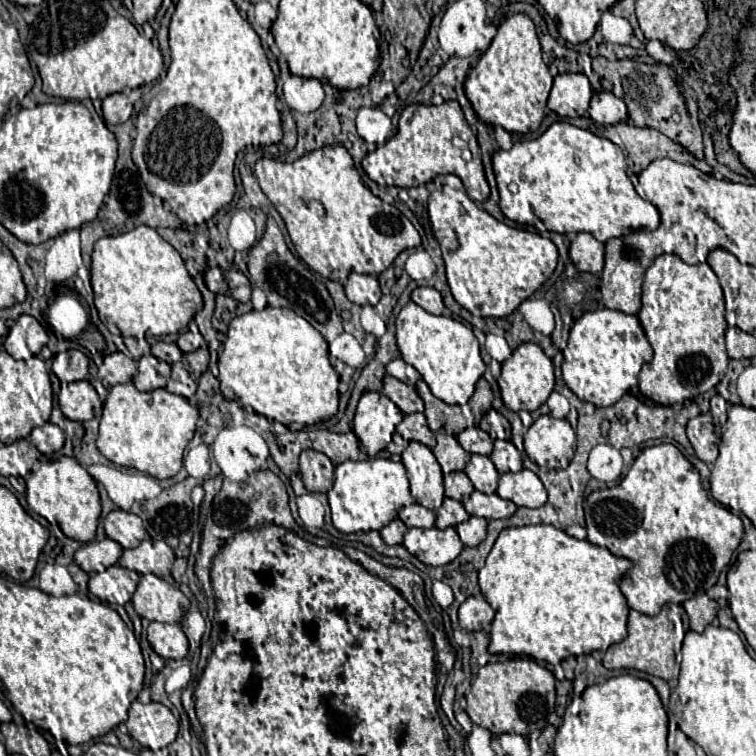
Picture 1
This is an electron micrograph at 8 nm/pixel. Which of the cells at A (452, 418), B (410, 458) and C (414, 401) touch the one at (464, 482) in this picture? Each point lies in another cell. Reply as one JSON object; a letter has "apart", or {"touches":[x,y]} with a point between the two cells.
{"A":"apart","B":{"touches":[443,485]},"C":"apart"}

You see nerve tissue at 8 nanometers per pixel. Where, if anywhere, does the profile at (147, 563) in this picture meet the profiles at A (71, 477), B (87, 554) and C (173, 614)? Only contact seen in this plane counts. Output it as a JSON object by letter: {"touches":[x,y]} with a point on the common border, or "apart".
{"A":"apart","B":{"touches":[120,557]},"C":{"touches":[155,575]}}

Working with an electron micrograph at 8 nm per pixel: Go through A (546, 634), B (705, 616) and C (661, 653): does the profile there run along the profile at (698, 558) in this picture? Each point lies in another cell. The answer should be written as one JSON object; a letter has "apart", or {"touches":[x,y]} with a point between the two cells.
{"A":{"touches":[623,574]},"B":{"touches":[693,596]},"C":{"touches":[659,611]}}

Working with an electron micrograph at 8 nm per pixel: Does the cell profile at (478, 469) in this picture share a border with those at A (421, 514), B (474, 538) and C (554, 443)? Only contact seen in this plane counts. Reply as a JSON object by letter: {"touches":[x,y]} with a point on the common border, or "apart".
{"A":"apart","B":"apart","C":"apart"}

